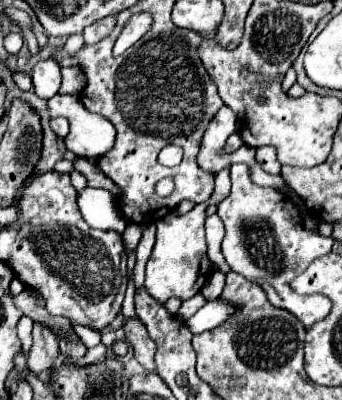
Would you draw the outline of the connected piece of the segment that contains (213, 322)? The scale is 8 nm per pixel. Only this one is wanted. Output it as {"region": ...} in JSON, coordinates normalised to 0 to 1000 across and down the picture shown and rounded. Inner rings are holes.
{"region":[[[635,745],[623,755],[599,755],[599,765],[582,770],[541,810],[553,815],[553,825],[564,835],[582,835],[582,830],[646,815],[664,795],[681,795],[693,780],[699,780],[699,770],[687,760],[670,760],[664,750]]]}

